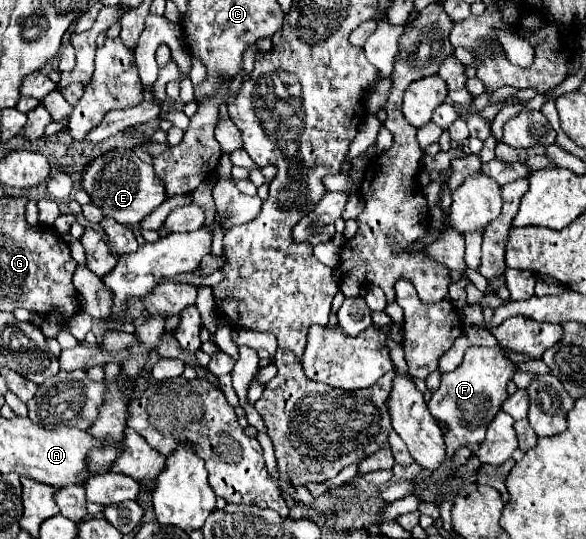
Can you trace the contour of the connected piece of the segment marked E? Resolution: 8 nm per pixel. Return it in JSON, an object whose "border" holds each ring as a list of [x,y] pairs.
{"border":[[[115,148],[103,156],[91,160],[81,174],[83,190],[91,196],[91,202],[103,210],[107,218],[113,218],[119,224],[135,226],[151,214],[163,200],[163,182],[155,174],[153,166],[145,164],[133,150],[129,148]]]}

